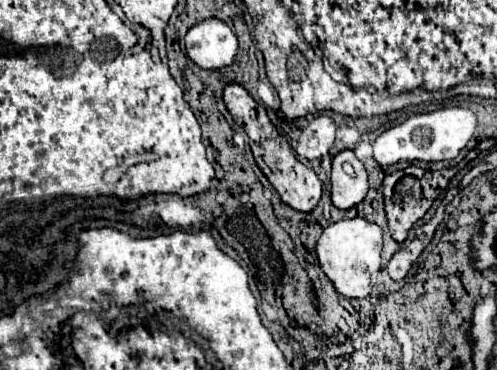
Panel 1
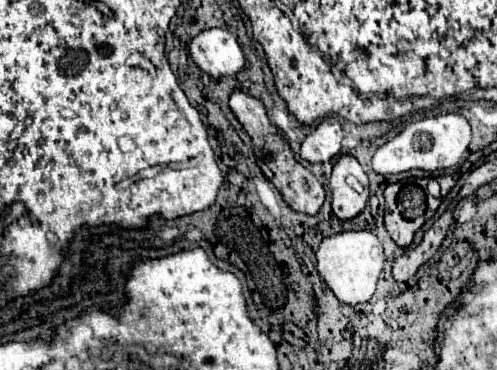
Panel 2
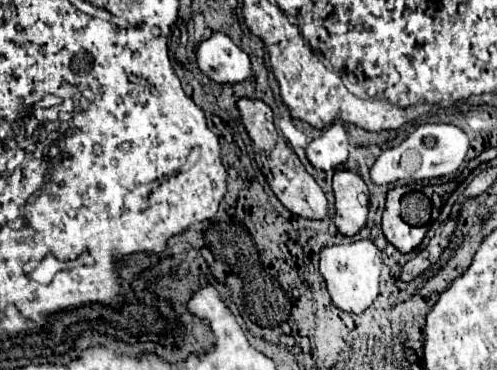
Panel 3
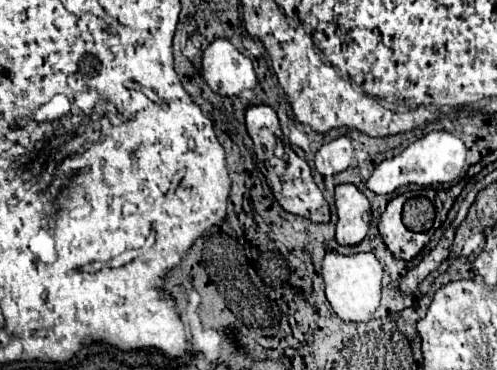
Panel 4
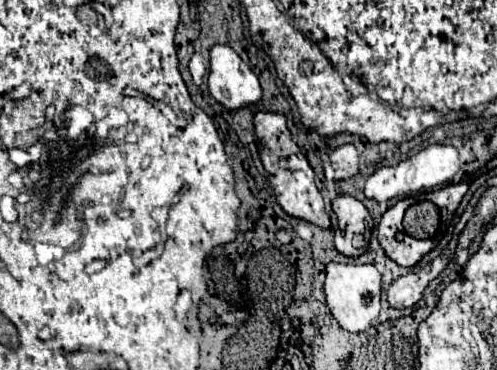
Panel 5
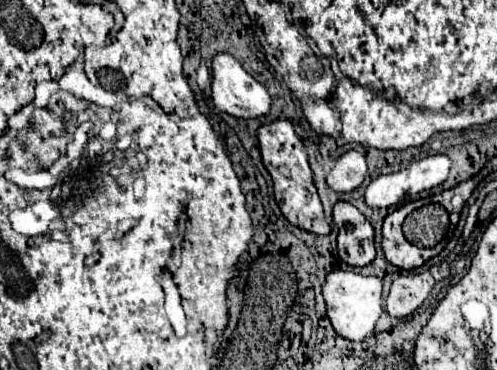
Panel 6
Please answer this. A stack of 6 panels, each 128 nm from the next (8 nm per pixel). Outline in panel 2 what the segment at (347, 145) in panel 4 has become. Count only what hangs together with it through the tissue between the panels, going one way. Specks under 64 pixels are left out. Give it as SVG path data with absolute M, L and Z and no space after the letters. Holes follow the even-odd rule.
M334 116L322 120L314 132L310 132L304 142L300 156L310 164L324 164L330 162L334 156L340 156L342 150L342 126Z

